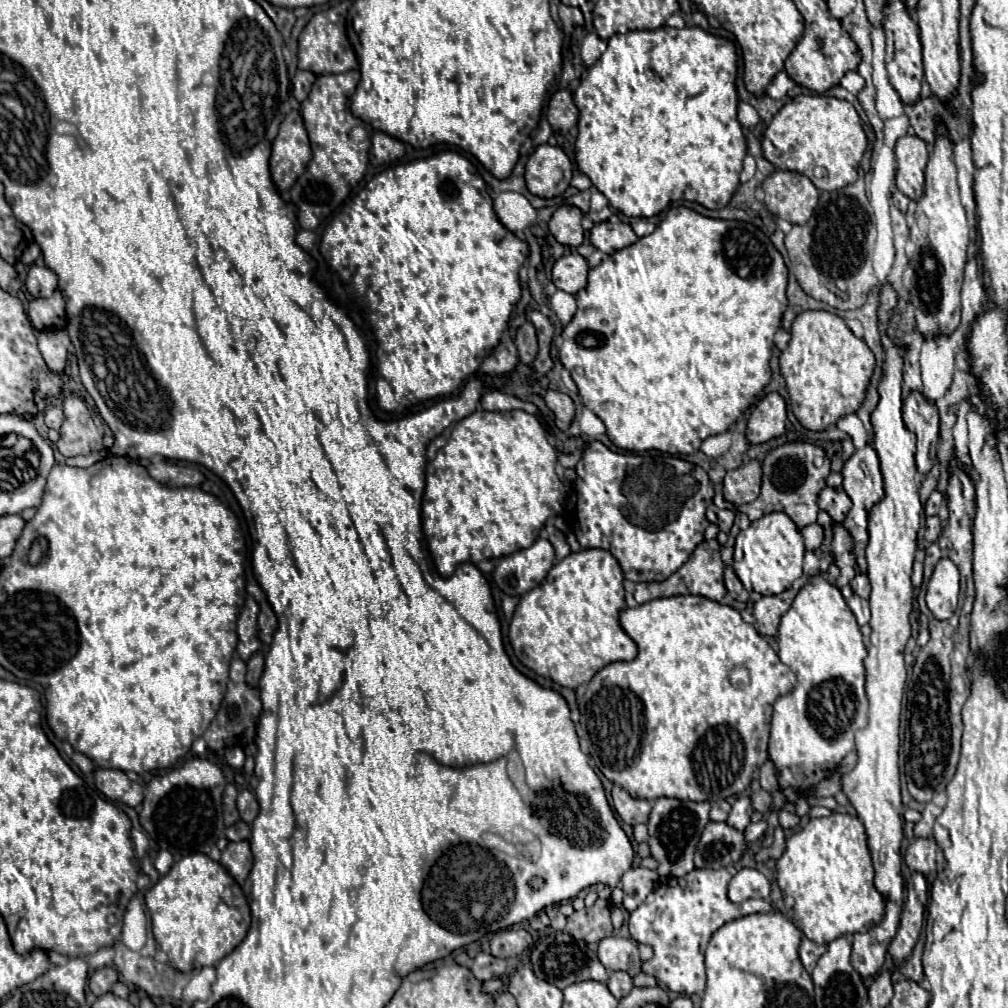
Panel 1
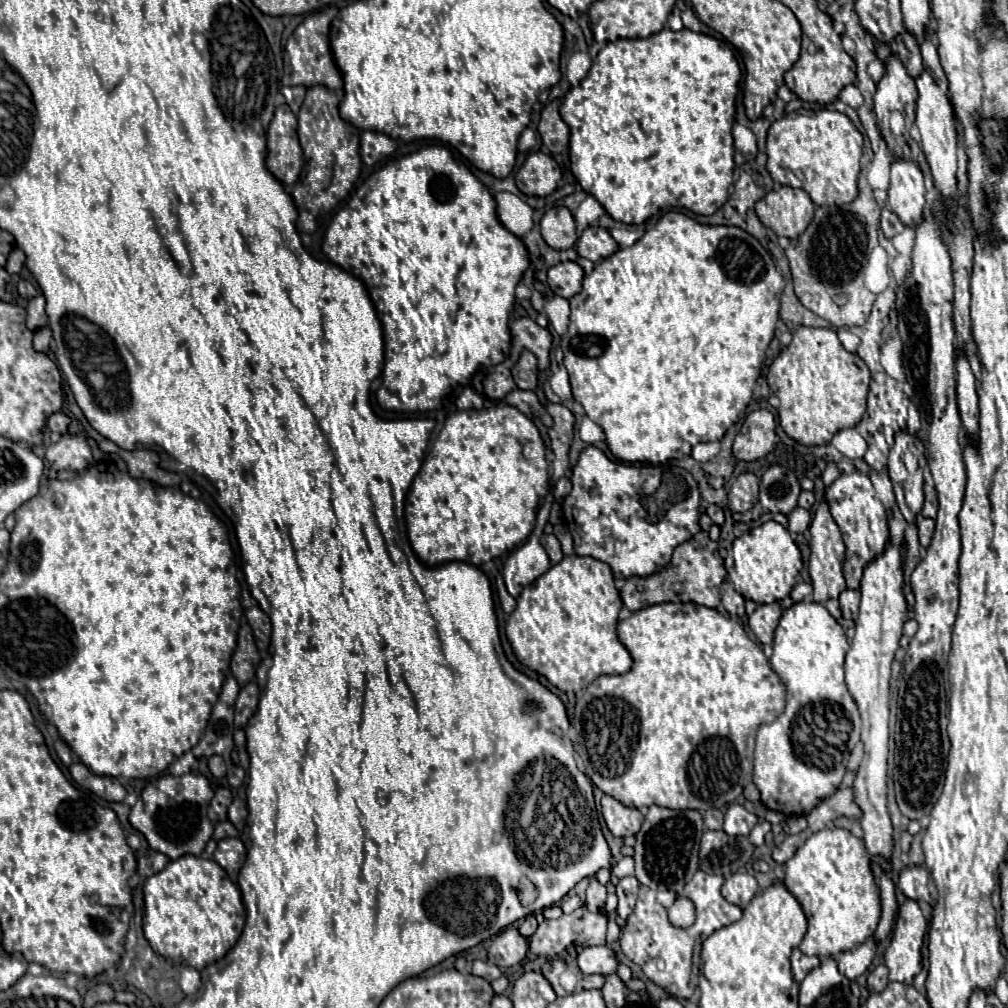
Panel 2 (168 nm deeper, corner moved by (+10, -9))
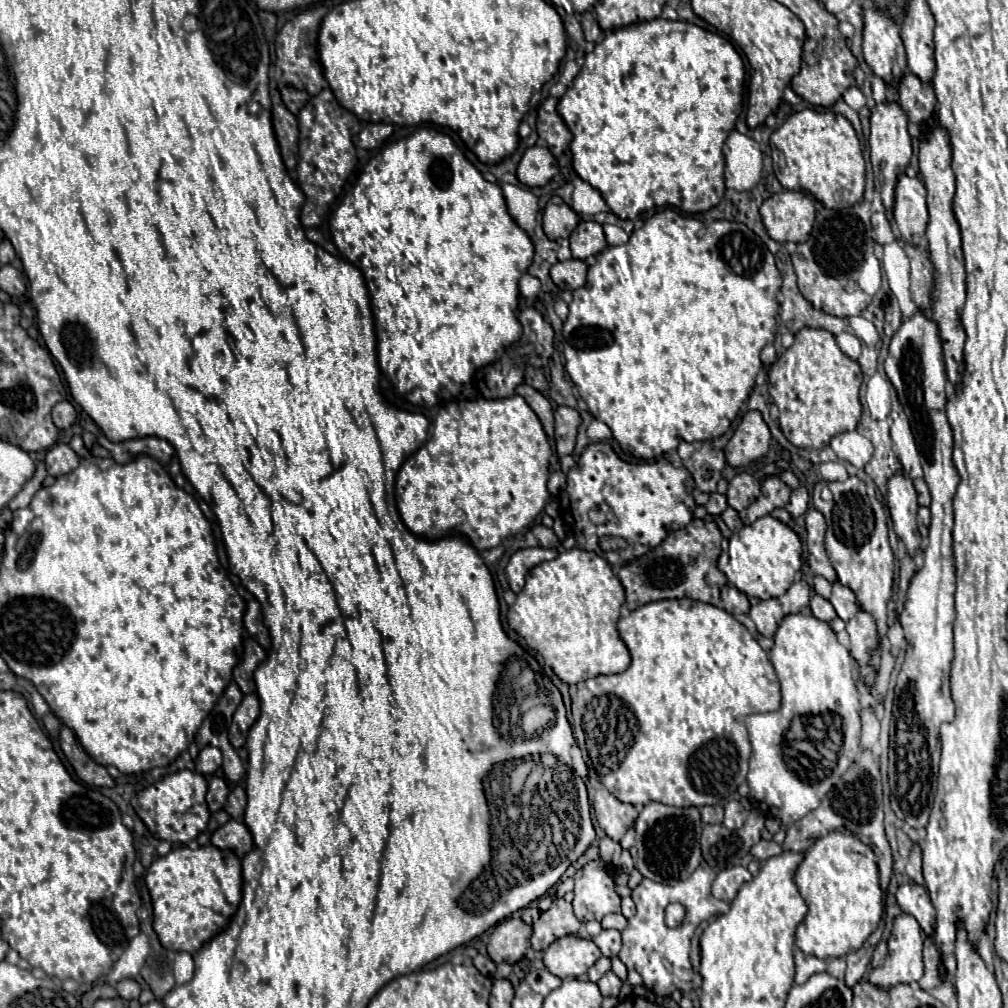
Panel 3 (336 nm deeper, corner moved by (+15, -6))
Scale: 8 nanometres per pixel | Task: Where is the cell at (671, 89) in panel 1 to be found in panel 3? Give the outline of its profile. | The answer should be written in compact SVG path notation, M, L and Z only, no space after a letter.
M664 19L636 23L626 29L624 27L614 29L610 35L606 35L606 39L602 43L598 43L594 47L592 53L586 55L586 63L584 63L582 71L574 79L572 87L568 87L568 91L558 101L558 113L562 115L564 123L568 125L568 129L574 135L572 143L570 143L572 167L580 175L582 181L590 183L594 189L598 189L602 193L610 211L614 215L618 215L620 219L636 219L640 213L654 209L654 207L664 207L664 205L672 205L684 213L704 213L704 211L716 207L722 201L724 191L726 191L722 145L724 145L728 133L734 129L738 113L742 111L742 87L744 87L742 57L738 55L738 51L734 51L734 45L718 33L700 29L686 21L664 21Z

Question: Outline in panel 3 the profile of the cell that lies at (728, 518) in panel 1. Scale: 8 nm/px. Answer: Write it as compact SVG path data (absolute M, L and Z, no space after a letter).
M712 493L712 495L710 495L710 501L708 501L708 505L706 505L706 511L708 511L710 515L720 515L726 507L728 507L726 497L720 495L720 493Z

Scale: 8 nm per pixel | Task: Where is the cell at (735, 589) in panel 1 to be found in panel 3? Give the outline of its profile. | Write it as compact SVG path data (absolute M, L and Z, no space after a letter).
M725 586L721 590L721 599L724 609L728 613L732 613L732 615L736 615L736 613L748 613L748 609L750 609L750 603L748 603L746 595L740 593L734 587Z

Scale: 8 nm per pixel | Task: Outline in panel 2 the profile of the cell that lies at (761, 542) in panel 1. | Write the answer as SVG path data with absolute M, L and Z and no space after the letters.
M773 520L741 534L732 544L731 555L733 560L724 559L728 579L738 593L747 600L751 598L757 604L771 604L789 596L804 566L801 552L793 538L789 536L787 528Z

